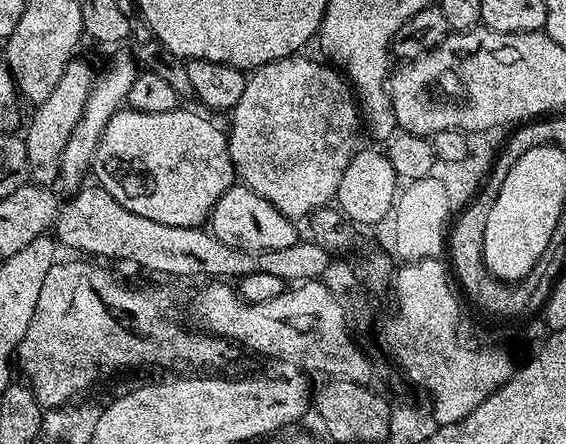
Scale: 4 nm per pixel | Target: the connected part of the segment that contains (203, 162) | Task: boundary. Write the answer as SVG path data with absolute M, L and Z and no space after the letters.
M119 109L103 129L91 171L123 209L159 221L159 225L180 227L201 227L219 197L235 183L226 132L184 109L171 113Z

